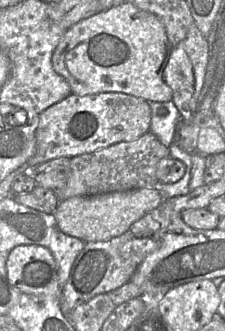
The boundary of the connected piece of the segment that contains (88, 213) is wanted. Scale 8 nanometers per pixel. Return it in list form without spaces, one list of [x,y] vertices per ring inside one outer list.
[[[140,188],[93,196],[76,196],[59,201],[54,210],[59,229],[84,242],[107,241],[126,232],[145,214],[159,207],[163,197],[155,188]]]

